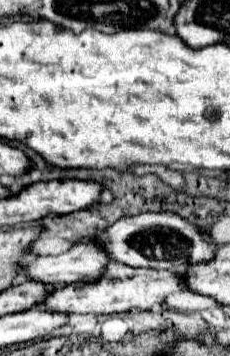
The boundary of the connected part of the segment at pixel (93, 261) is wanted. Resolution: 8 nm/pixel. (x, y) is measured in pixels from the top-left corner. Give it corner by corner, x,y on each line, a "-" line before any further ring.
78,244
58,256
38,256
24,262
24,272
34,280
64,286
100,280
108,262
110,256
102,244

